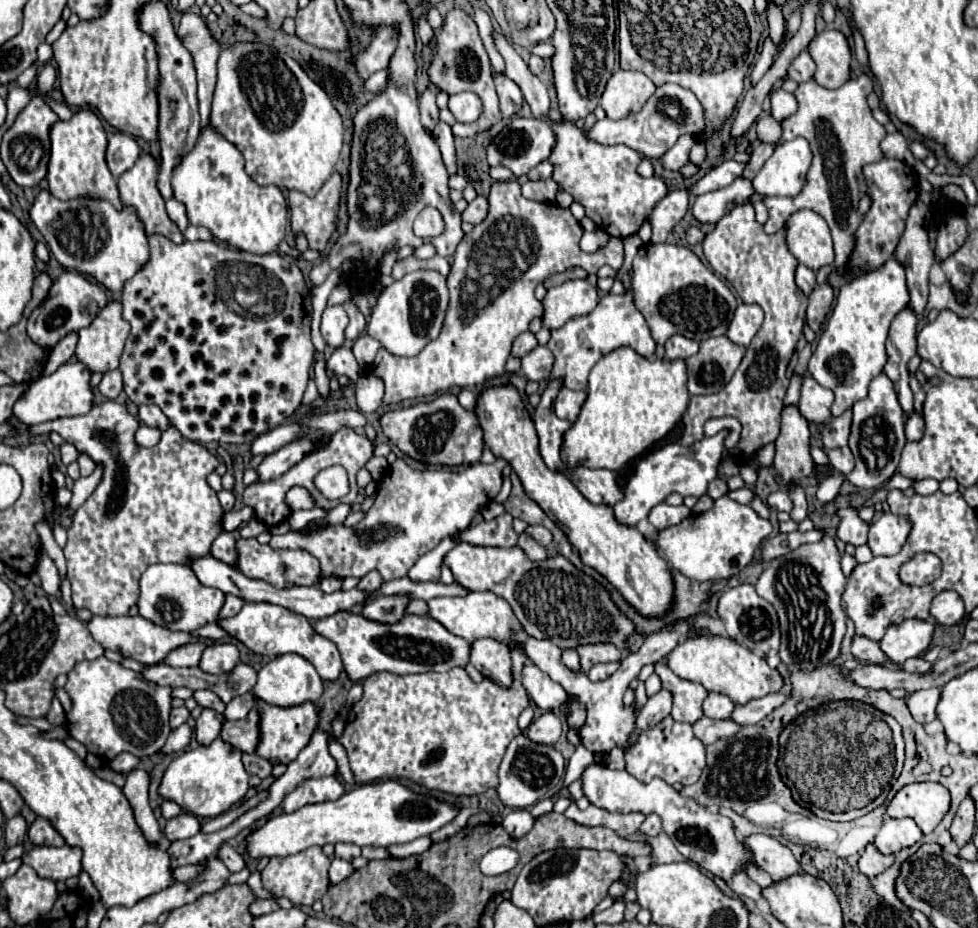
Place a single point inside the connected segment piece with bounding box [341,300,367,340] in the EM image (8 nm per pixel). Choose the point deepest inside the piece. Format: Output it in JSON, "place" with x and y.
{"place":[356,327]}

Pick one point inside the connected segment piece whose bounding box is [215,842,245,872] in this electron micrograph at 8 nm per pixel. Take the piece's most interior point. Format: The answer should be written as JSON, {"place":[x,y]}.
{"place":[233,861]}

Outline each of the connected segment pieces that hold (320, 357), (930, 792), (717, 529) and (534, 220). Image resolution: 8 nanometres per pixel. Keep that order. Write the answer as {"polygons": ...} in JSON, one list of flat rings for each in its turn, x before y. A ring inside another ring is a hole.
{"polygons":[[[315,352,315,382,317,382,319,394,327,396,329,378,327,378,327,372,325,372,325,354,323,352]],[[915,782,903,786,889,802,889,818,913,818,923,834,935,830,949,810,949,790,939,782]],[[727,496,713,502,713,508,703,514,685,518,679,526,659,532,659,548,667,556,669,566,697,582,713,582,739,574,755,556,759,544,771,534,771,522,757,516,749,506,743,506]],[[513,180,495,182,489,194,489,214,487,218,473,228,471,234,465,234,463,242,457,246,451,264,451,278,447,278,447,288,451,294,447,322,443,334,435,342,429,342,421,354,413,358,401,358,379,350,373,362,373,374,385,380,385,398,383,406,391,402,403,402,417,396,429,396,435,392,447,392,453,386,477,386,493,376,505,372,505,360,511,354,511,342,515,336,529,328,531,318,541,316,539,300,535,298,535,288,553,274,565,272,569,268,583,268,589,274,595,274,603,264,609,264,613,270,623,266,623,244,619,242,619,255,609,256,607,248,601,248,597,254,585,254,579,248,583,236,583,226,573,218,571,210,561,208,553,202,535,202,521,196,521,186]]]}

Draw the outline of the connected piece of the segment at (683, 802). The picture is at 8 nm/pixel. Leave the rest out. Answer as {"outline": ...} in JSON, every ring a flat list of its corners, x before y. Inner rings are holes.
{"outline":[[591,764,583,772,583,792,589,802,607,812,641,812,645,816,657,814,663,820,663,832,673,840,677,850,687,858,697,862,703,870,719,876,727,882,735,870,741,870,743,862,751,860,751,852,737,840,733,824,721,814,711,814,705,806,697,804,693,798,685,798,673,790,673,786,655,778,649,784,641,784,637,778,625,770,609,770,603,764]]}

